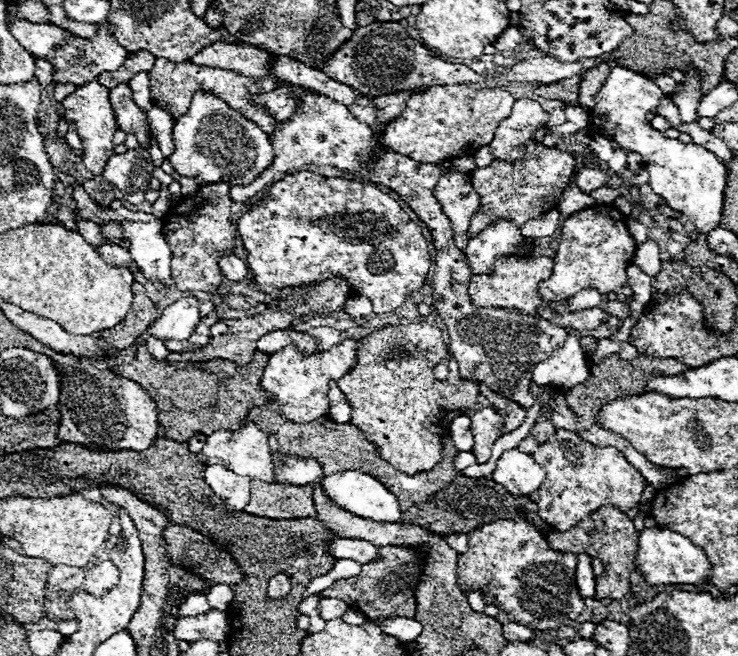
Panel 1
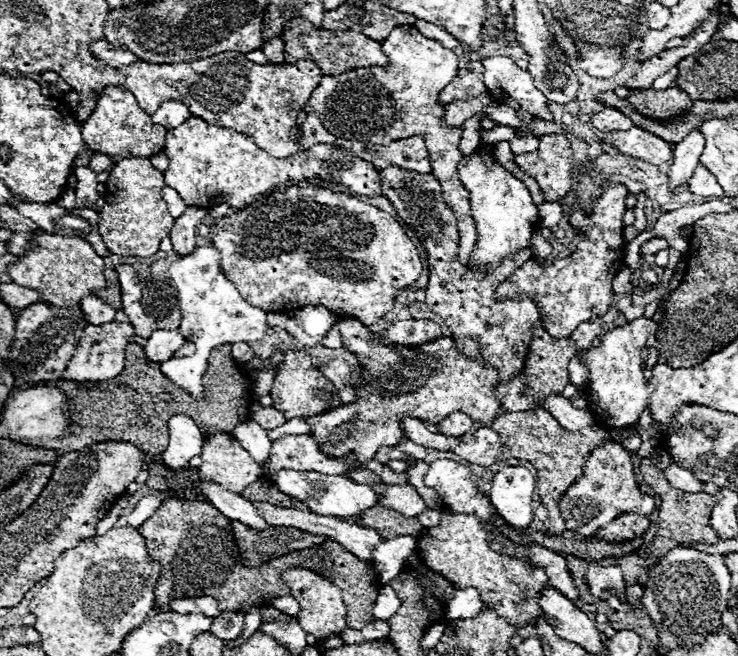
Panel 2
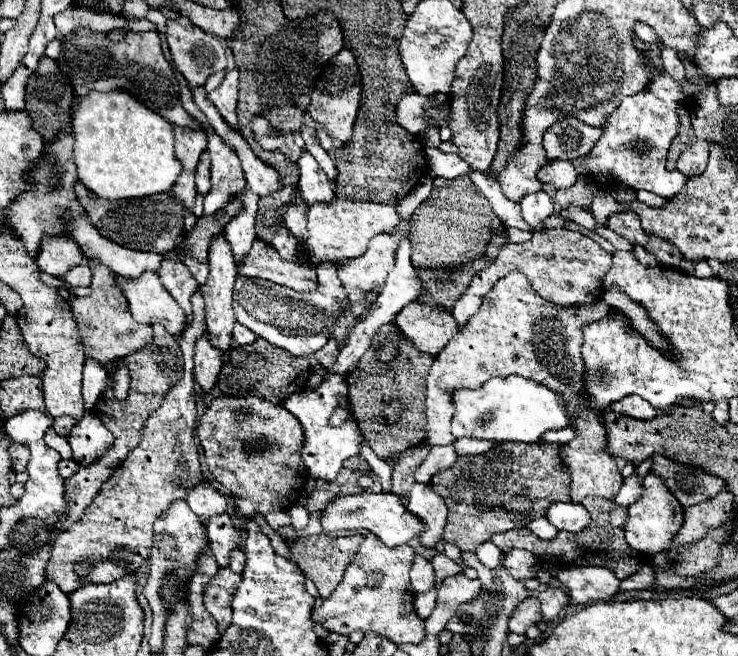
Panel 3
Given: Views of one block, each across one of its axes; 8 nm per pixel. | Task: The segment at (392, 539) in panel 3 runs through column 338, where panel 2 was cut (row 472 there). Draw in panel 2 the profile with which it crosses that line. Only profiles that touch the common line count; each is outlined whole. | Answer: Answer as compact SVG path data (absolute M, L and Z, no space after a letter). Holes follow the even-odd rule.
M506 466L492 478L492 488L488 492L496 512L512 526L530 526L532 498L536 492L536 478L524 466Z

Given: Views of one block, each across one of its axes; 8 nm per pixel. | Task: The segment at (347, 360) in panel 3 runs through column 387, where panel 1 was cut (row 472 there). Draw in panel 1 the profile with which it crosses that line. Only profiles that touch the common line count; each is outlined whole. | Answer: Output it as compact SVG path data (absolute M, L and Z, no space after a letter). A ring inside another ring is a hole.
M282 454L286 464L278 468L276 472L276 482L278 484L294 484L294 486L306 486L306 484L314 484L320 482L324 478L324 470L318 462L314 462L312 458L296 458L296 456L288 456Z

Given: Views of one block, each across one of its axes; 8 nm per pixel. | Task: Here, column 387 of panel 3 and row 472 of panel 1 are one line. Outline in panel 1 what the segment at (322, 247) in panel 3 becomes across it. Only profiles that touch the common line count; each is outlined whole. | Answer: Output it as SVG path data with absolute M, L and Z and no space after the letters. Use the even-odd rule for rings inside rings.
M206 466L204 480L218 498L238 512L244 510L250 500L250 478L240 478L224 466Z

